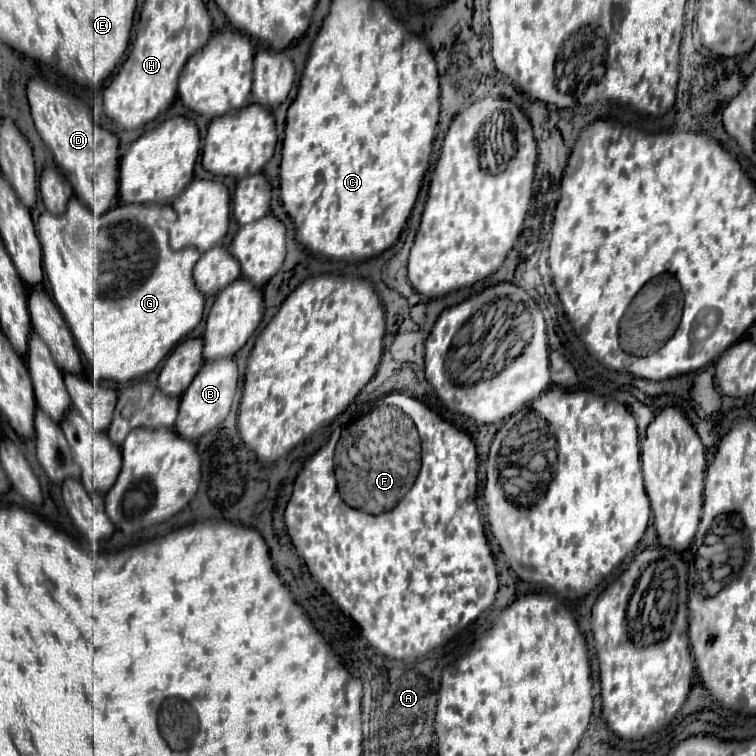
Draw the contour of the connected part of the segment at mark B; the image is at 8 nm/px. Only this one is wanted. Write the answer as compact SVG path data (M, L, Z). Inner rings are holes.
M228 357L228 359L216 359L212 363L204 363L200 373L194 377L194 381L190 383L190 387L184 391L180 399L180 411L174 425L176 435L188 441L198 441L202 435L218 427L230 413L234 393L236 393L236 383L238 383L238 367L234 359Z

